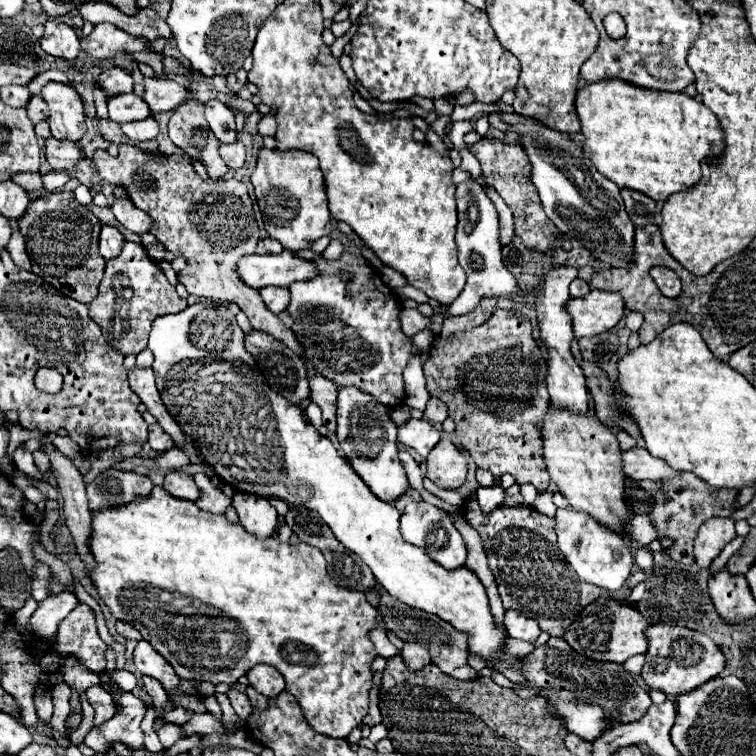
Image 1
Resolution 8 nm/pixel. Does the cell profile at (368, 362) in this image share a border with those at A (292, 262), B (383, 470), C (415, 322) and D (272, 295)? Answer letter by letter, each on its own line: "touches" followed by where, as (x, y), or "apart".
A: touches (310, 278)
B: touches (367, 394)
C: touches (403, 330)
D: touches (290, 297)

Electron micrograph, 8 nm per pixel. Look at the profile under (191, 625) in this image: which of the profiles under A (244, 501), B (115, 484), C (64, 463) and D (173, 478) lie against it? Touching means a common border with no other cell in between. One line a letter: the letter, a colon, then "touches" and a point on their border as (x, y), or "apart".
A: touches (254, 536)
B: touches (126, 502)
C: touches (88, 540)
D: touches (176, 496)

